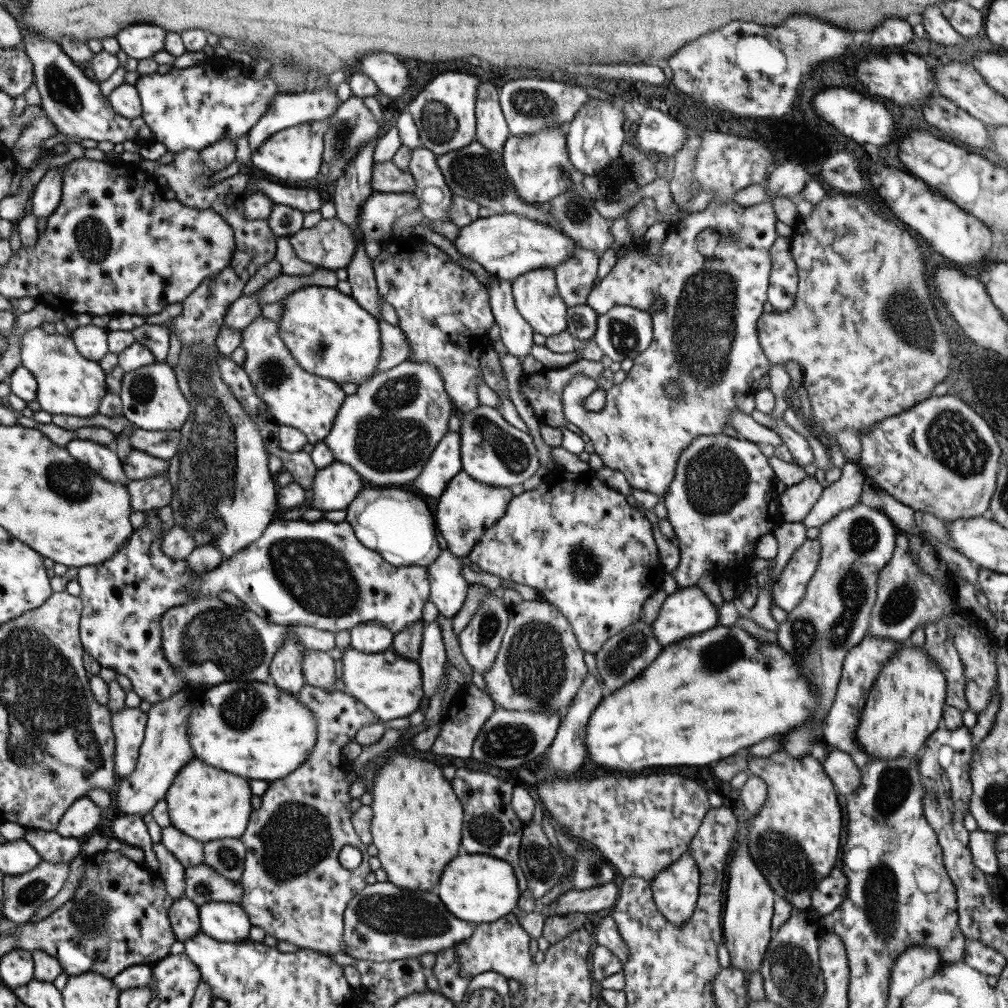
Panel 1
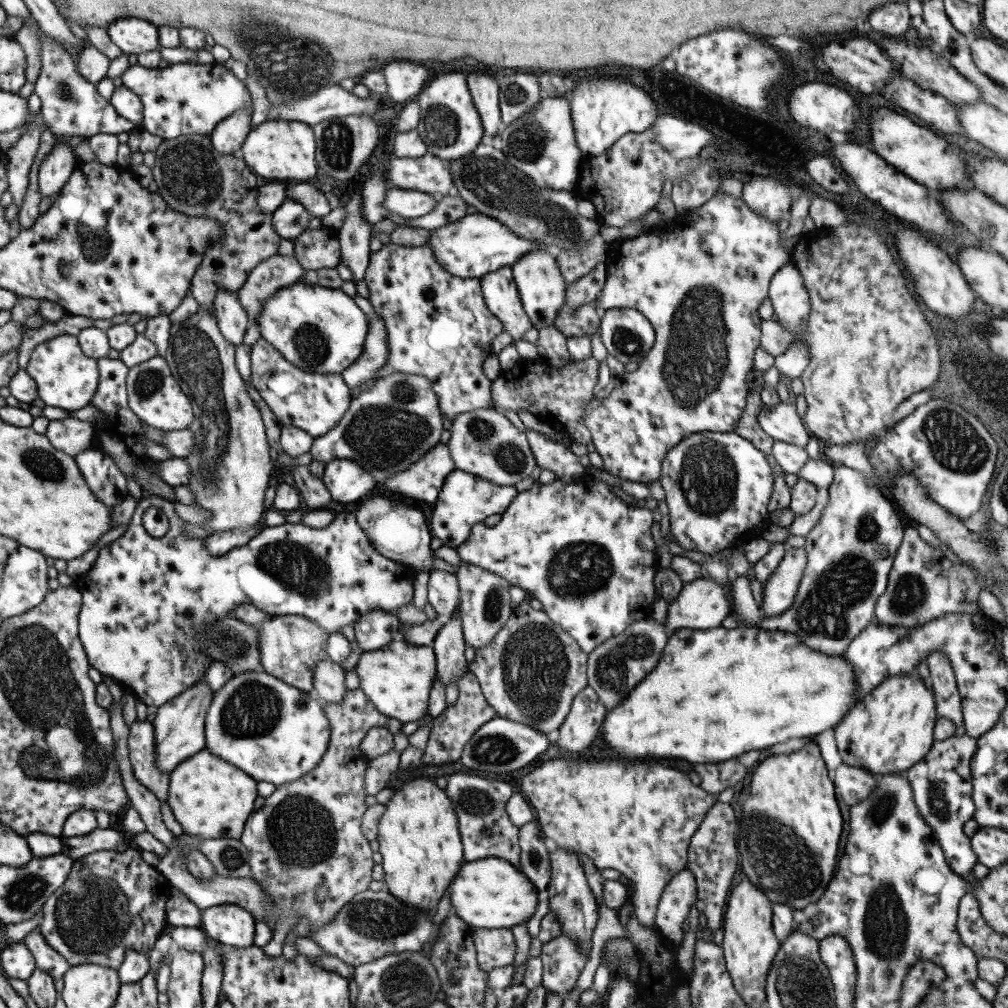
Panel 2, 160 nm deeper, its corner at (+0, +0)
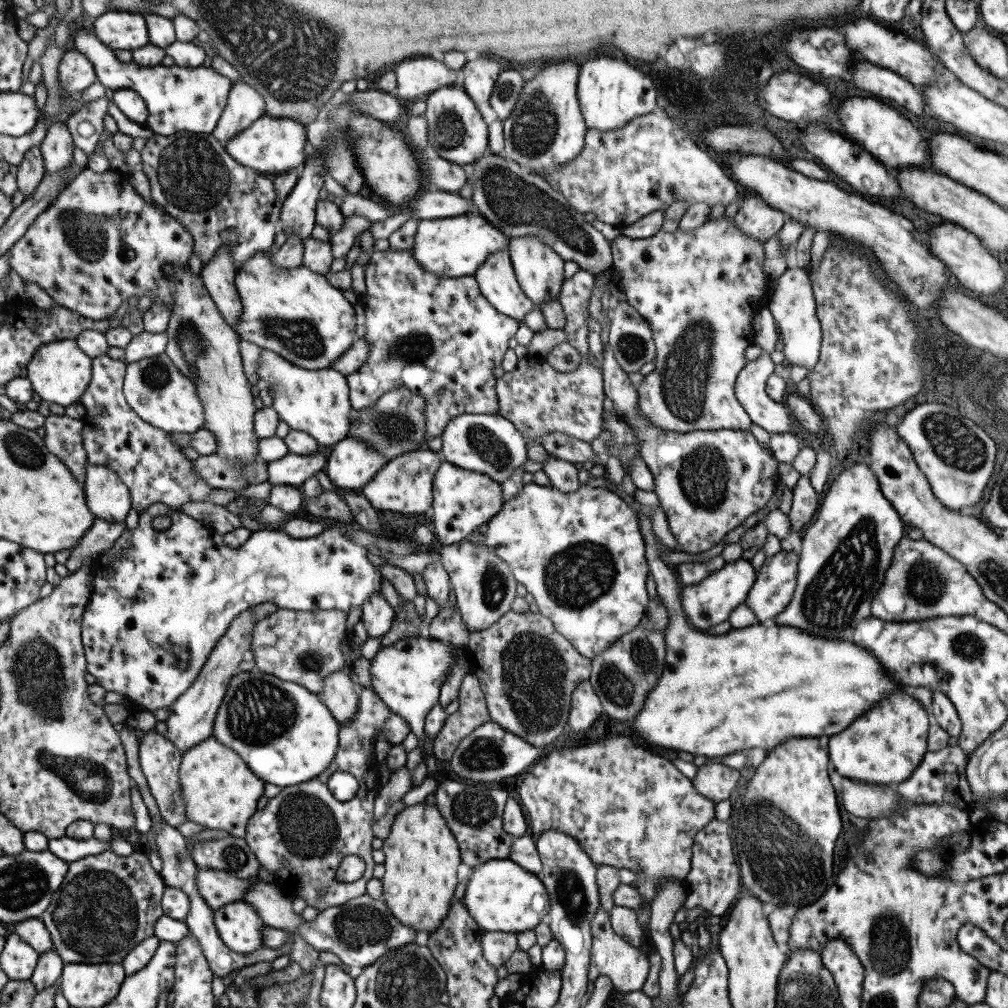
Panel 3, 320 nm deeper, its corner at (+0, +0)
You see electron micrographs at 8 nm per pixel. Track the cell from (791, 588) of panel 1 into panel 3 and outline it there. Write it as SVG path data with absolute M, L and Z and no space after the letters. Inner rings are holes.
M777 552L771 558L765 558L756 573L756 579L749 589L744 600L744 605L750 609L759 624L770 625L773 619L785 606L789 604L796 583L797 554L790 552Z

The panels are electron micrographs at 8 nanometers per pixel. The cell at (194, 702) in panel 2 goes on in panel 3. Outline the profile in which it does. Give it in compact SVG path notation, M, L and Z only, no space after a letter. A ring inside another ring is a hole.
M243 611L235 615L230 626L217 639L205 664L201 667L195 681L176 698L167 708L169 715L164 724L167 727L167 740L177 747L178 751L190 749L206 738L212 736L212 724L221 704L229 680L235 676L236 668L240 665L243 654L250 650L253 627L255 626L251 611Z

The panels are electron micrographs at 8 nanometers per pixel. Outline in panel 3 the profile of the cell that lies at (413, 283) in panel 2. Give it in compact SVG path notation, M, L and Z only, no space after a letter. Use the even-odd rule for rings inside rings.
M388 248L383 251L372 251L372 254L366 263L364 268L364 284L366 286L365 292L362 296L364 306L364 329L360 335L368 342L370 351L364 363L352 372L345 375L346 383L348 386L348 400L351 404L352 412L363 411L367 407L371 407L371 404L375 404L375 401L385 394L388 390L405 386L407 390L410 390L413 394L421 397L425 401L425 439L433 439L440 437L447 425L447 421L452 420L461 414L497 414L497 395L495 388L495 377L491 373L494 366L500 364L503 353L508 349L507 340L513 338L513 334L517 328L519 328L520 322L511 318L510 316L501 314L498 310L495 310L487 299L479 292L478 284L474 279L474 276L462 276L455 278L445 278L437 276L432 272L423 270L416 262L414 262L411 256L410 249L403 250L391 250Z

